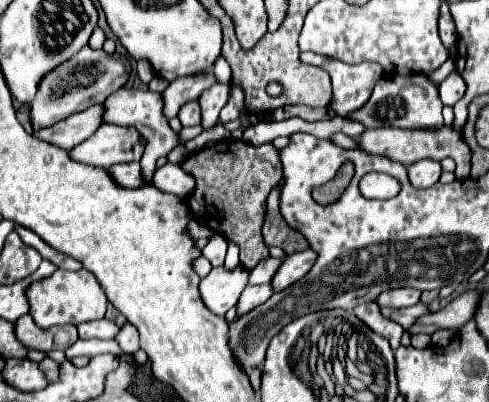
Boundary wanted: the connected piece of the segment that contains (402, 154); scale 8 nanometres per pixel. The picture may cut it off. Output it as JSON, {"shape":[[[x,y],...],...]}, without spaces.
{"shape":[[[443,126],[437,130],[405,130],[405,128],[375,128],[375,130],[367,130],[361,138],[359,138],[361,150],[369,152],[369,154],[379,154],[379,156],[387,156],[395,162],[401,162],[405,166],[411,166],[423,158],[433,158],[433,160],[443,160],[443,158],[453,158],[456,163],[455,176],[457,179],[469,178],[471,172],[471,150],[465,144],[465,140],[461,138],[461,132]]]}

